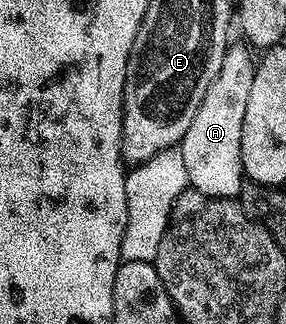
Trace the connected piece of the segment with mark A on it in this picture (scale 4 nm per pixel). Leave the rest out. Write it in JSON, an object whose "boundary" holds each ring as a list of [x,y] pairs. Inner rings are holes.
{"boundary":[[[234,42],[228,46],[221,69],[214,78],[213,85],[206,91],[193,124],[186,130],[185,137],[179,144],[182,159],[199,159],[199,163],[185,163],[185,169],[187,174],[199,171],[190,186],[207,196],[236,198],[245,182],[241,161],[241,123],[244,120],[257,63],[252,55],[252,48],[248,44],[239,43]]]}

